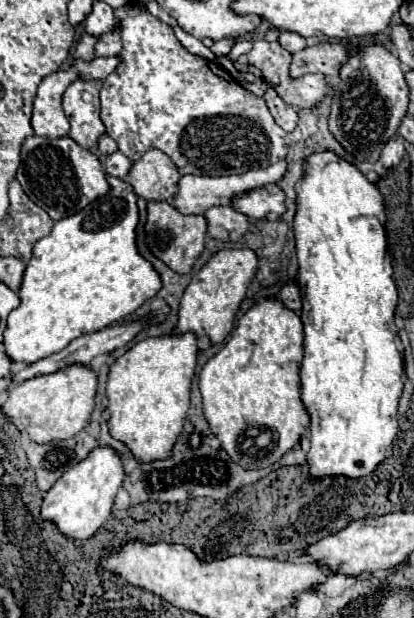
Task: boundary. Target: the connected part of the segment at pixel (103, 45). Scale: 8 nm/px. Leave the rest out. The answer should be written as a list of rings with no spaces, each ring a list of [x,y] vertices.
[[[107,32],[101,34],[97,44],[95,44],[95,54],[97,56],[117,56],[121,52],[121,38],[117,32]]]

